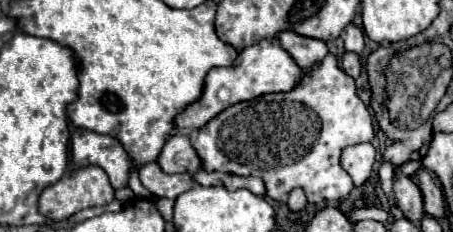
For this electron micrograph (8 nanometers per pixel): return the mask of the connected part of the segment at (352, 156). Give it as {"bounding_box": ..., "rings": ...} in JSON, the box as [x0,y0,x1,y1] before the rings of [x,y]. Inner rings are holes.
{"bounding_box":[341,143,375,187],"rings":[[[357,143],[343,149],[341,167],[351,175],[355,187],[363,185],[373,169],[375,163],[375,149],[371,143]]]}

